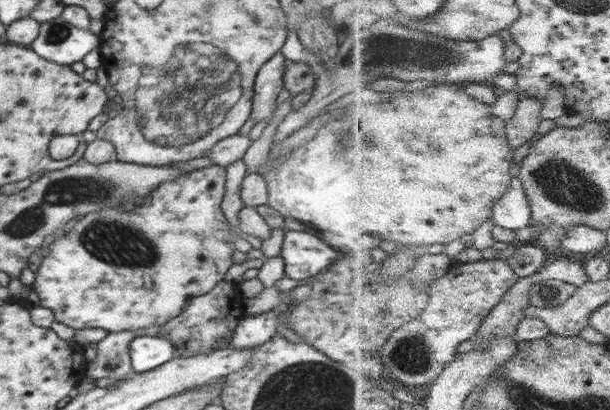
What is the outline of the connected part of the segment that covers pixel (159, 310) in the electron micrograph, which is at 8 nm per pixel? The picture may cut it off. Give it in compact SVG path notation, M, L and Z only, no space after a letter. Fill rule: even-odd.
M212 164L162 183L144 198L141 206L87 212L67 235L55 239L47 256L38 261L39 269L31 286L39 296L38 305L51 309L55 321L67 327L99 328L108 333L163 326L177 318L189 298L212 291L234 265L232 255L237 249L229 243L229 231L234 227L226 221L220 206L227 192L225 182L225 168Z

